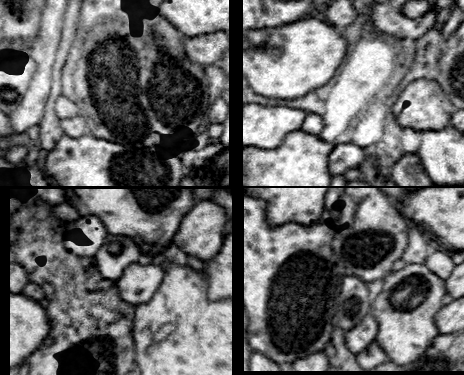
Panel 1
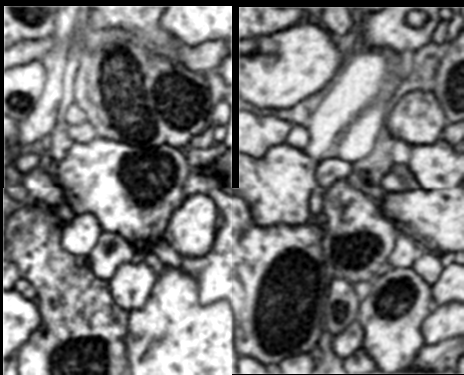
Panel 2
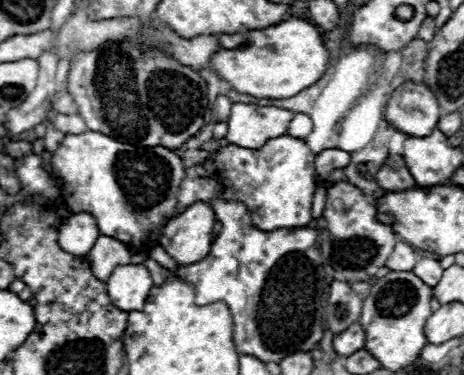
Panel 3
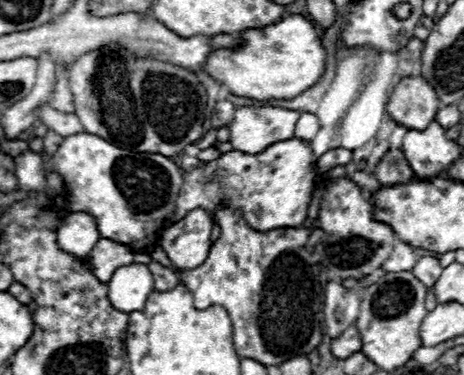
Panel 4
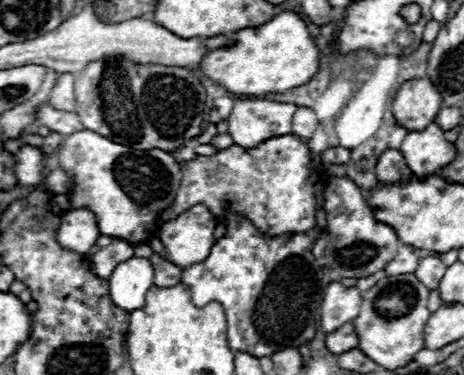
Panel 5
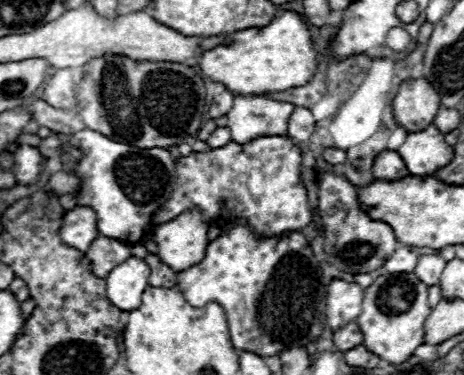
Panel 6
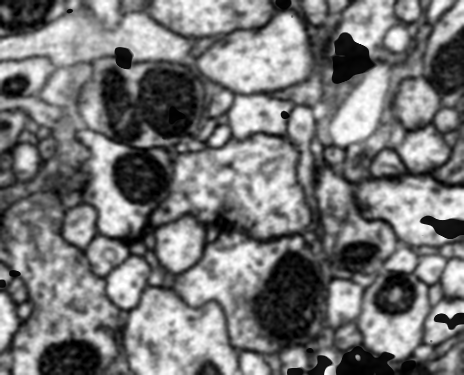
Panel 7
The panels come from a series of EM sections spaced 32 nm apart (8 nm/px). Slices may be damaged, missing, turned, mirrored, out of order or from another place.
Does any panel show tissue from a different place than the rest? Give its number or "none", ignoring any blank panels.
none

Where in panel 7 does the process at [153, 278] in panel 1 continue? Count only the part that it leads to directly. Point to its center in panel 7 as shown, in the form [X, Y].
[124, 284]

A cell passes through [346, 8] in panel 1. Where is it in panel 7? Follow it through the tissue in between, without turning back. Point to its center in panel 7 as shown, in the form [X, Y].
[315, 7]

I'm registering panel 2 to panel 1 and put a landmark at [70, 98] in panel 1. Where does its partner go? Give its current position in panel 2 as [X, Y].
[81, 106]

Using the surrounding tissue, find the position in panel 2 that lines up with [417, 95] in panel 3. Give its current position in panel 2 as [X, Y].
[424, 102]

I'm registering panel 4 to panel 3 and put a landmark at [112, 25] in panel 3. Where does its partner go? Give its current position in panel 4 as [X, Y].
[108, 24]

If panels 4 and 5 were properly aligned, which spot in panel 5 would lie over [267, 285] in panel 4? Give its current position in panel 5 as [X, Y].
[268, 284]

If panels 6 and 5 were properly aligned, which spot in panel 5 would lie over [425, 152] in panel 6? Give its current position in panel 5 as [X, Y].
[424, 149]

